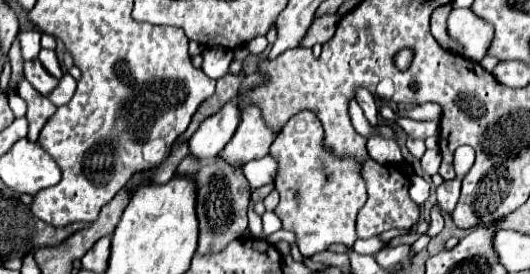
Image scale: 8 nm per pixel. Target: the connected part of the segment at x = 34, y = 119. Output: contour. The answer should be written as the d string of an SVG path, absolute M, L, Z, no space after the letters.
M26 79L18 81L16 95L20 95L28 103L28 113L26 113L26 119L30 123L28 139L36 143L38 135L40 135L40 129L56 113L56 105L52 105L48 97L40 97L40 93L36 93L36 89L32 89L32 85Z

